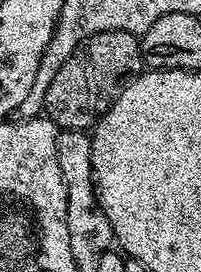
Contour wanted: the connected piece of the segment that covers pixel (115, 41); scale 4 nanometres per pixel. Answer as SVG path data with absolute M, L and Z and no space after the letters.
M105 31L93 35L81 42L61 63L61 67L49 83L45 95L41 98L46 116L60 129L90 130L115 101L115 96L132 77L144 72L145 66L139 37L125 31Z

